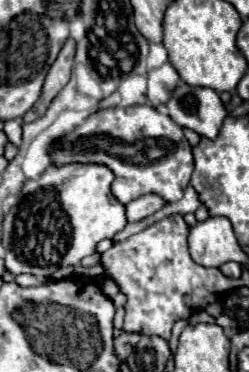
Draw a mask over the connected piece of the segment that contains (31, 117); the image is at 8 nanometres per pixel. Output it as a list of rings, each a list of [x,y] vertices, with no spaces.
[[[68,38],[64,48],[60,50],[56,62],[48,70],[48,76],[46,76],[46,82],[42,86],[42,94],[40,94],[36,106],[32,106],[32,110],[28,114],[24,114],[24,118],[22,118],[24,122],[34,122],[36,118],[44,116],[44,112],[48,110],[54,96],[68,84],[70,70],[72,70],[72,64],[74,64],[74,50],[76,50],[74,40]]]

